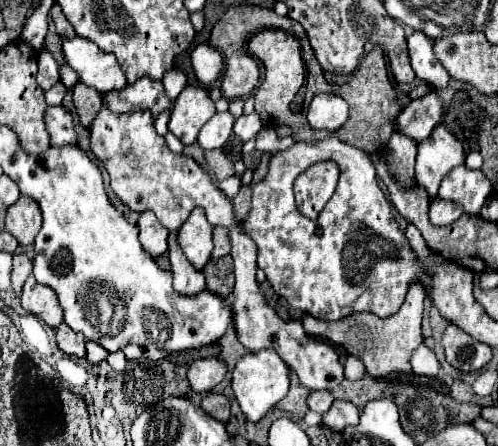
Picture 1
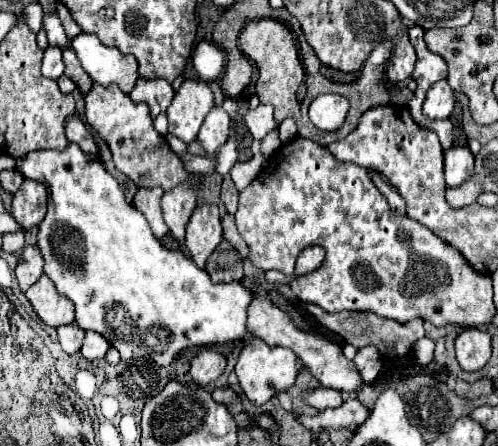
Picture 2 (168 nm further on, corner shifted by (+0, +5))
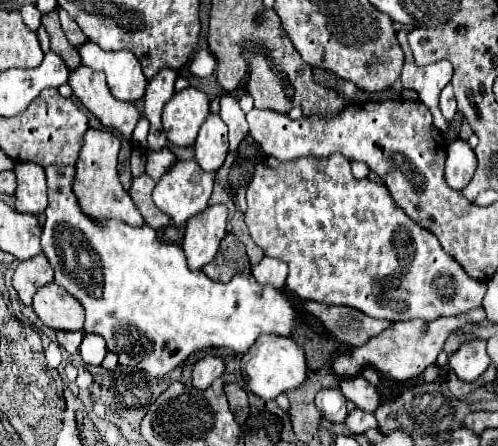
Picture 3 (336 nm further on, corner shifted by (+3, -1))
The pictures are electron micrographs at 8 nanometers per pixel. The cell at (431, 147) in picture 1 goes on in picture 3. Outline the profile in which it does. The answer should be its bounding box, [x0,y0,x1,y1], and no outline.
[396,28,454,132]

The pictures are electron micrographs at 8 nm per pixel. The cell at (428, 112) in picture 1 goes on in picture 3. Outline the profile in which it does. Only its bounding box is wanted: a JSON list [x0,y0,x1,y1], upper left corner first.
[440,84,456,120]

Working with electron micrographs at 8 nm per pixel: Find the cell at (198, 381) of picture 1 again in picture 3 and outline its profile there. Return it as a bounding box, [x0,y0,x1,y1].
[192,356,224,390]

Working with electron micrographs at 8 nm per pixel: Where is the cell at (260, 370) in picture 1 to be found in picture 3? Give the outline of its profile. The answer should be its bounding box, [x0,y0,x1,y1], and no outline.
[242,334,308,400]

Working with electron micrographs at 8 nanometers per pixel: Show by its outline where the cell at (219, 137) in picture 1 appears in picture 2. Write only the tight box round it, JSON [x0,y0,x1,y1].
[197,106,231,154]

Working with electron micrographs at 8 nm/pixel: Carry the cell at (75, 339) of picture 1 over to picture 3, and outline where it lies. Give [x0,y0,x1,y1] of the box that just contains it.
[56,330,84,354]

